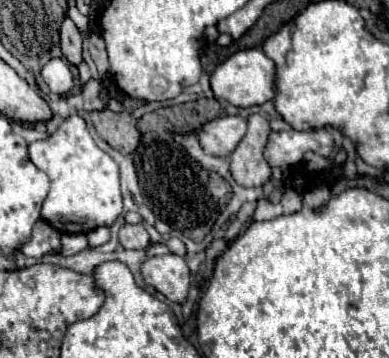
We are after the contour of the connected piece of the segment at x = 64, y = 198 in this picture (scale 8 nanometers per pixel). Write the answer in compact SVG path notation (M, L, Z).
M68 117L54 135L30 143L28 155L50 179L50 191L42 203L42 219L60 233L88 233L102 225L110 227L122 213L118 165L94 143L82 117Z

